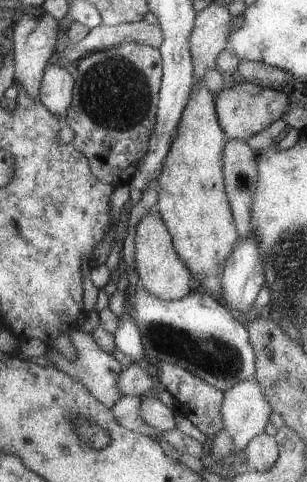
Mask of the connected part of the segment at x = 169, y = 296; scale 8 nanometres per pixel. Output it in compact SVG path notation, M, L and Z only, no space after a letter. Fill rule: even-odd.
M154 207L150 208L136 224L134 259L136 262L135 274L148 293L170 301L183 298L190 292L191 274L184 263L179 260L167 227Z

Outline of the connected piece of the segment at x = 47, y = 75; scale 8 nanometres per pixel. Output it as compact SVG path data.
M55 63L45 65L38 86L38 100L54 115L66 115L69 106L74 77L72 71Z

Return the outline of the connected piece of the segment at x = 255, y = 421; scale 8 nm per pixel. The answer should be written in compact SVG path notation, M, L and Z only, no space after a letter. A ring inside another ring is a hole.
M254 376L230 386L224 392L220 415L223 430L232 440L232 453L244 449L251 438L264 432L272 411Z

